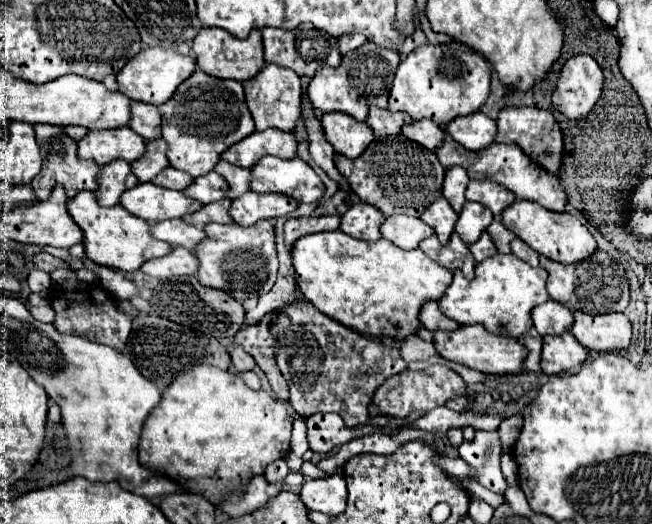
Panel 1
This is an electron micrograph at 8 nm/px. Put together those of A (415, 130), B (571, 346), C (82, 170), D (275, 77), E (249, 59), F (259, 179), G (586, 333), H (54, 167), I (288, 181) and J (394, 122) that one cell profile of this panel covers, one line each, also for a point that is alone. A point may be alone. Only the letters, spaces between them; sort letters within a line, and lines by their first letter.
A
B
C H
D
E
F I
G
J

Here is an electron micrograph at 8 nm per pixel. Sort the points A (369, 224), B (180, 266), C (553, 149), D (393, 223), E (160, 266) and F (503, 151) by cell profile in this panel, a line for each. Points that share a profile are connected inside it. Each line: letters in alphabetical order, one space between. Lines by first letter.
A
B E
C
D
F

